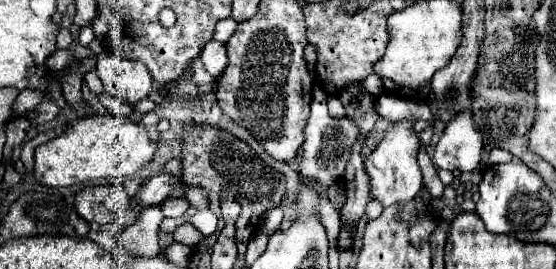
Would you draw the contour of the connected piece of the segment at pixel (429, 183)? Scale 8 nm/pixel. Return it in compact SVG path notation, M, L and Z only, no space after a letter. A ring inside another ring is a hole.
M420 145L420 151L418 151L418 163L420 163L420 169L424 173L424 187L430 191L432 197L442 197L442 191L444 191L444 185L438 177L438 169L432 165L432 159L426 151L424 145Z

